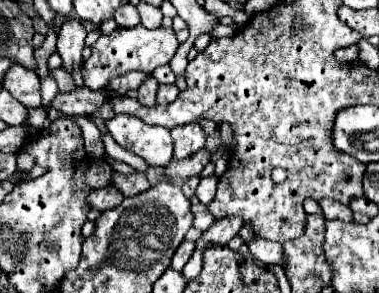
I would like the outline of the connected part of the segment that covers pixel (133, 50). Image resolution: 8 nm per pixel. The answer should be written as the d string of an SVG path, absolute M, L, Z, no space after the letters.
M139 24L135 28L117 28L107 36L101 34L99 40L91 46L93 50L91 58L85 60L85 68L83 68L85 86L89 90L103 90L109 86L113 78L123 76L131 70L147 70L147 74L151 74L157 66L169 64L177 48L179 48L179 42L171 28L147 30L145 26Z

